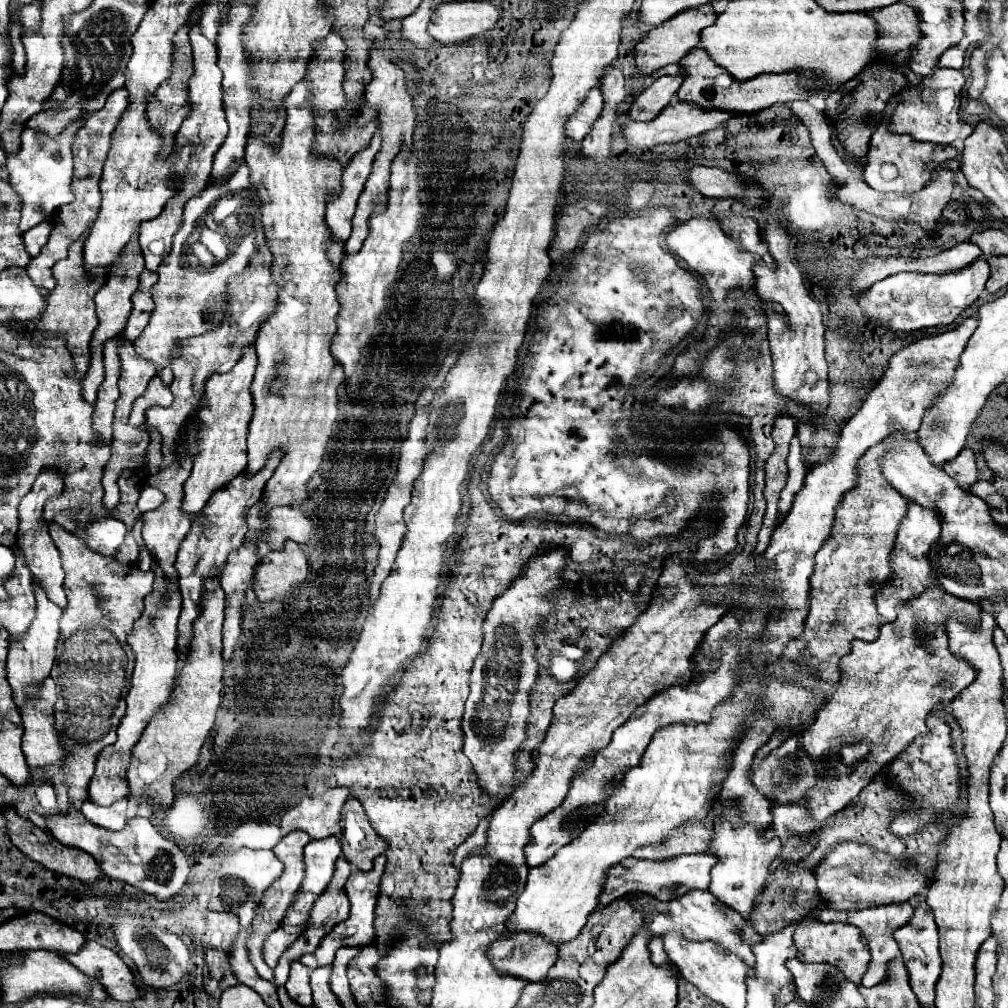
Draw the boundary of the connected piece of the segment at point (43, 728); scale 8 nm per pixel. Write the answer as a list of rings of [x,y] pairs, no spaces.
[[[45,678],[41,682],[41,690],[37,690],[37,698],[33,702],[25,702],[25,710],[21,710],[23,718],[23,754],[27,758],[29,770],[37,770],[47,764],[63,764],[65,750],[59,734],[55,732],[53,706],[57,686],[53,678]]]

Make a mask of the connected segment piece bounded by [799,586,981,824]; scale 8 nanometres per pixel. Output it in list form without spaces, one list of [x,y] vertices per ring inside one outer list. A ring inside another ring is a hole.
[[[935,586],[929,588],[927,594],[921,594],[921,598],[909,602],[909,606],[897,606],[897,620],[883,624],[877,640],[853,640],[851,652],[839,660],[841,686],[837,686],[837,694],[833,694],[833,698],[817,712],[815,724],[799,736],[799,750],[813,762],[821,760],[835,772],[833,784],[827,788],[813,786],[801,800],[813,820],[823,824],[827,818],[841,812],[873,780],[877,764],[887,766],[915,736],[928,732],[926,718],[938,702],[938,697],[934,701],[937,686],[941,700],[951,700],[973,682],[977,670],[965,666],[955,654],[949,654],[945,618],[963,612],[961,618],[977,620],[979,610],[977,602],[955,598]],[[917,626],[929,634],[929,646],[917,642]],[[853,742],[869,742],[869,756],[859,758],[849,766],[841,766],[841,748]]]

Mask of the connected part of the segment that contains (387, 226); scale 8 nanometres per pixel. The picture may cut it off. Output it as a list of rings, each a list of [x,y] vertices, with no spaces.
[[[403,148],[399,152],[399,156],[395,158],[393,166],[391,166],[391,190],[389,190],[389,202],[387,202],[385,212],[373,214],[369,218],[369,238],[363,242],[363,248],[357,254],[347,254],[343,258],[343,262],[341,262],[343,278],[337,284],[337,298],[339,298],[343,308],[341,308],[339,316],[337,316],[337,334],[335,334],[333,342],[331,342],[331,352],[339,360],[339,364],[345,368],[347,376],[351,376],[355,372],[355,366],[357,366],[357,360],[361,356],[361,350],[365,348],[365,344],[369,342],[369,338],[373,334],[377,316],[385,310],[387,288],[397,276],[397,268],[399,268],[401,258],[403,258],[403,246],[415,234],[415,230],[419,226],[419,216],[423,214],[423,206],[419,204],[419,164],[417,164],[417,158],[415,158],[417,150],[411,152],[409,160],[405,160],[405,154],[407,154],[407,150]]]

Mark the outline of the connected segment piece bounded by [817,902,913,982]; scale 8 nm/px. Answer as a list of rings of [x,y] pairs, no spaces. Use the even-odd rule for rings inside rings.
[[[893,902],[889,906],[879,906],[879,912],[819,912],[817,918],[821,922],[843,922],[857,926],[869,940],[871,940],[871,966],[863,976],[863,982],[883,982],[887,972],[883,972],[883,966],[887,966],[893,958],[901,958],[899,944],[895,940],[895,930],[905,926],[913,918],[913,908],[909,902]]]

